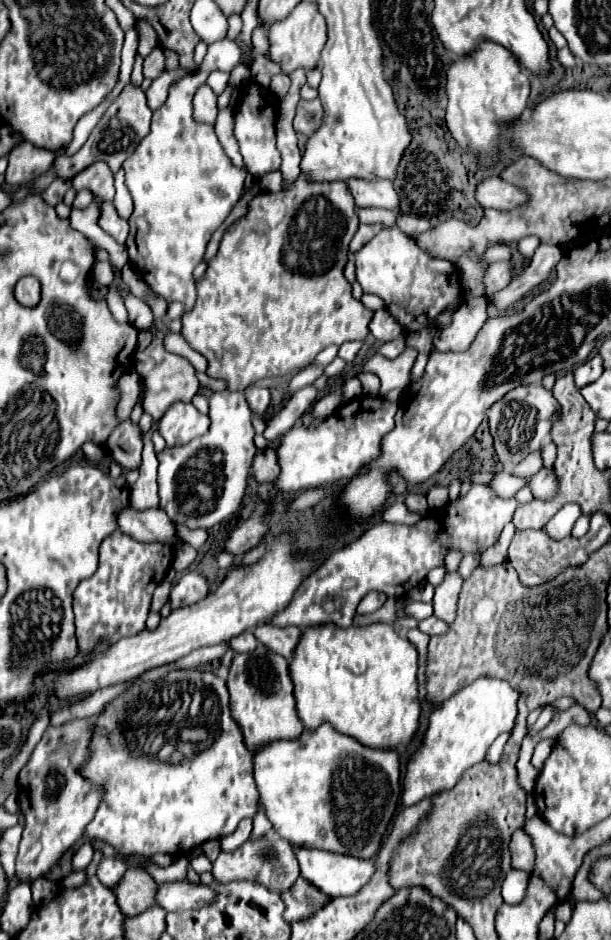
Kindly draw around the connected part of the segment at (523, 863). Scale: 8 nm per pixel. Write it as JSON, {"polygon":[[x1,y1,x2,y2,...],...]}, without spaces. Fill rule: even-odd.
{"polygon":[[517,830,513,834,513,838,509,842,509,852,511,852,513,868,531,872,533,860,535,860,535,852,531,848,531,840,527,840,527,834,523,830]]}

